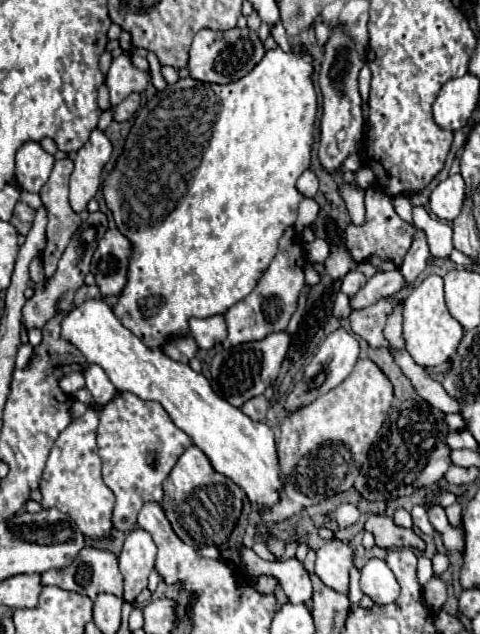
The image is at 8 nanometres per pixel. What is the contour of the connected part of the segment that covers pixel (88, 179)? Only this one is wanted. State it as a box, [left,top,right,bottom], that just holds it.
[70,130,112,212]

